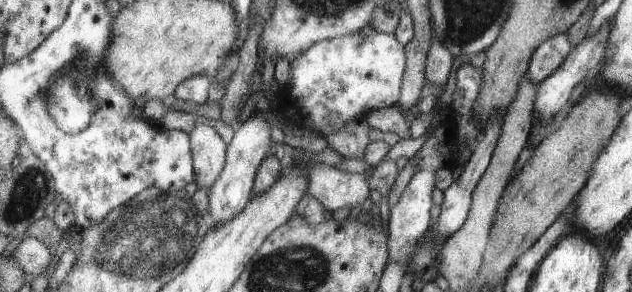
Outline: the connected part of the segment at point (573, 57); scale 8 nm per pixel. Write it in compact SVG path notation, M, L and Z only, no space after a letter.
M614 16L610 19L606 19L600 29L590 35L590 37L585 37L578 47L574 47L572 51L568 54L568 57L564 60L564 63L546 79L543 79L539 83L539 90L536 93L536 99L534 99L534 111L532 111L532 123L536 125L536 119L550 119L550 117L557 116L558 111L566 105L572 90L584 77L588 77L588 71L594 69L594 67L601 64L606 52L606 43L608 43L608 35L612 31L612 23L614 23Z

